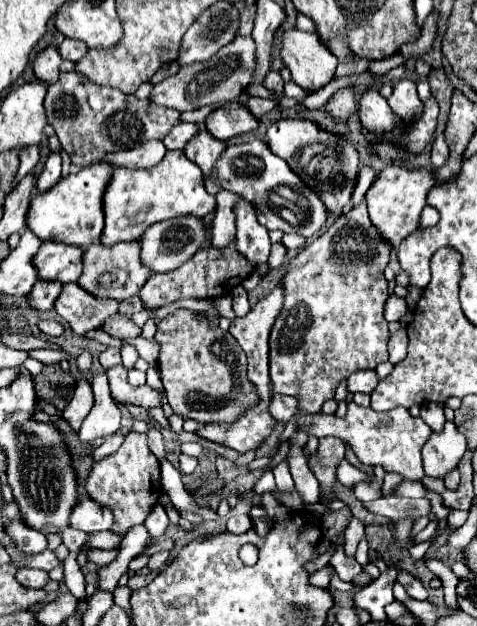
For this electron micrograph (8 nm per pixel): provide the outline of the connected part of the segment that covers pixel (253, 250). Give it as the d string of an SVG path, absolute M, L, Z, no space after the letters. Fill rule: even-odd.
M238 196L234 204L236 214L236 240L238 250L250 258L250 262L262 264L268 260L270 254L270 230L264 230L264 226L256 218L256 208L246 198Z

